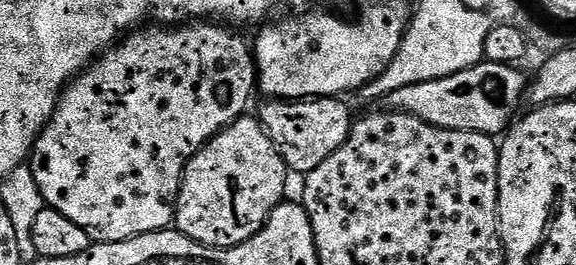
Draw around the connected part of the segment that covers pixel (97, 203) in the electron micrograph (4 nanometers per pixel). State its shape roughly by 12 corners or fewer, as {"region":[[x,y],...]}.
{"region":[[137,28],[61,92],[31,167],[94,243],[175,222],[255,94],[250,43]]}

